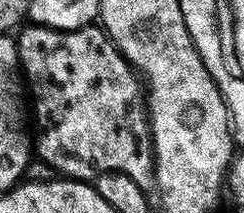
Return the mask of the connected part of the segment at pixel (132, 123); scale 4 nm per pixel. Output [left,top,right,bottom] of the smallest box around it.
[16,24,154,191]

